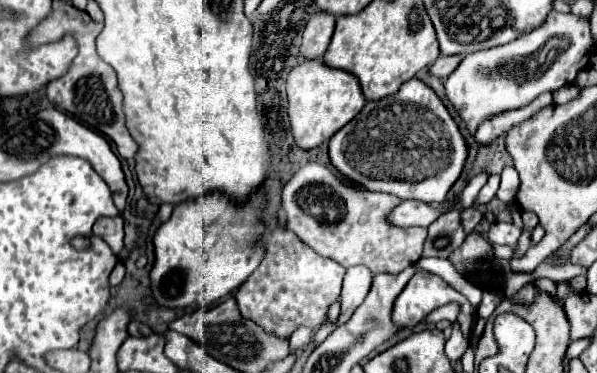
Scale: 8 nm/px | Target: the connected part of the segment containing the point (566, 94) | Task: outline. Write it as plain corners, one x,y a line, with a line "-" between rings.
570,84
554,92
554,103
566,104
566,102
570,102
570,100
578,98
578,96
580,96
580,88
576,88
576,86

